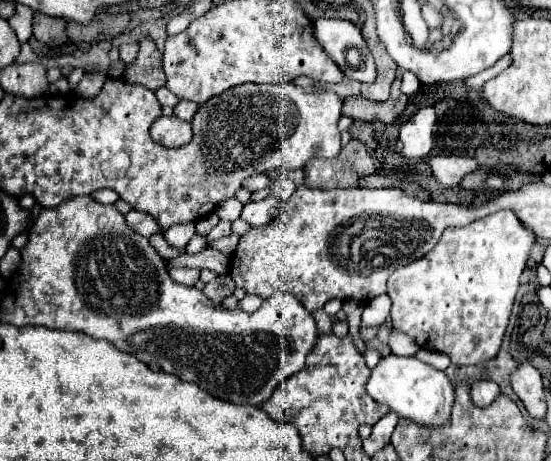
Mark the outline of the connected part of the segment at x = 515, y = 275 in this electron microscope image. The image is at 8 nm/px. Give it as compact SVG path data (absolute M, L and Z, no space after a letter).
M511 211L487 215L465 227L445 229L439 243L425 257L391 273L387 293L393 301L393 327L415 339L423 349L447 353L455 365L477 365L493 359L499 353L519 289L519 277L525 269L533 243L535 235L525 229Z

